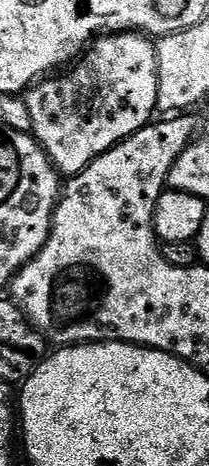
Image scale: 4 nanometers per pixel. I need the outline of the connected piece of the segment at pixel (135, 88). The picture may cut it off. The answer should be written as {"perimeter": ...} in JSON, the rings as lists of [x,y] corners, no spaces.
{"perimeter":[[[139,31],[119,35],[101,35],[88,46],[83,56],[64,72],[49,76],[33,85],[27,90],[26,100],[30,107],[32,136],[48,152],[48,157],[57,170],[65,178],[71,179],[83,169],[88,168],[88,164],[94,159],[98,159],[127,137],[133,137],[139,129],[153,120],[152,112],[157,112],[158,109],[156,46]]]}

